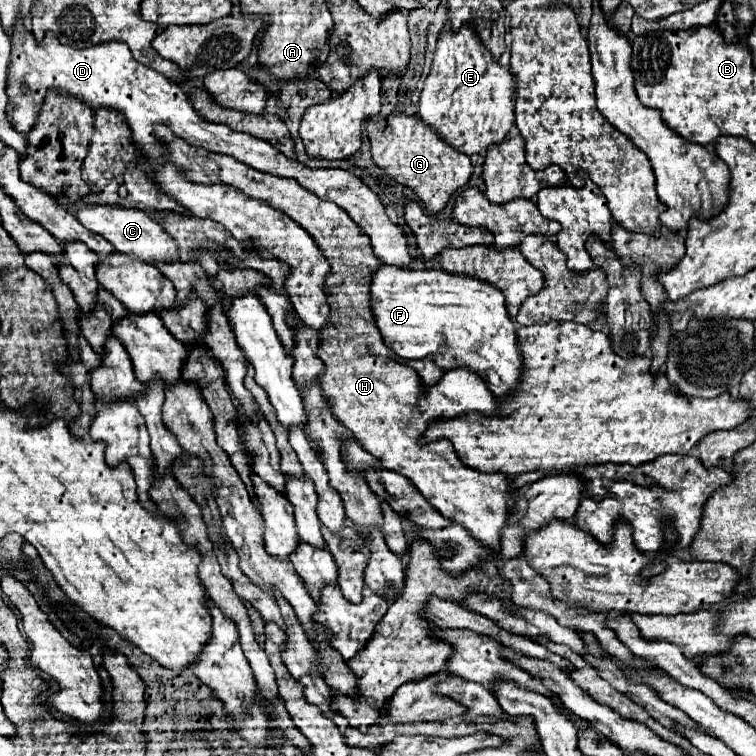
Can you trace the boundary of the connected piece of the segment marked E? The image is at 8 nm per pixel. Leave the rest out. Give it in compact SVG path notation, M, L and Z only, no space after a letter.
M462 25L458 31L444 29L438 37L430 75L424 81L424 89L418 103L418 115L424 123L428 123L432 129L438 131L438 135L448 141L454 149L476 155L484 153L492 143L500 143L506 139L514 125L514 99L516 99L516 79L514 73L504 67L502 63L496 63L490 55L490 51L484 47L482 41L478 41L478 33L474 31L474 25Z

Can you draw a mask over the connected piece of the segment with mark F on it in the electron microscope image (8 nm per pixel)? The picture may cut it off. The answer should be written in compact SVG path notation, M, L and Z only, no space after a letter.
M380 265L380 269L374 273L370 295L374 319L382 333L382 339L386 339L386 345L402 359L424 359L430 355L434 365L442 369L460 365L466 365L478 373L480 369L484 369L488 387L498 399L510 399L510 395L522 385L524 363L520 355L520 343L516 339L516 325L506 311L506 299L502 291L498 291L490 283L442 269L412 271Z

